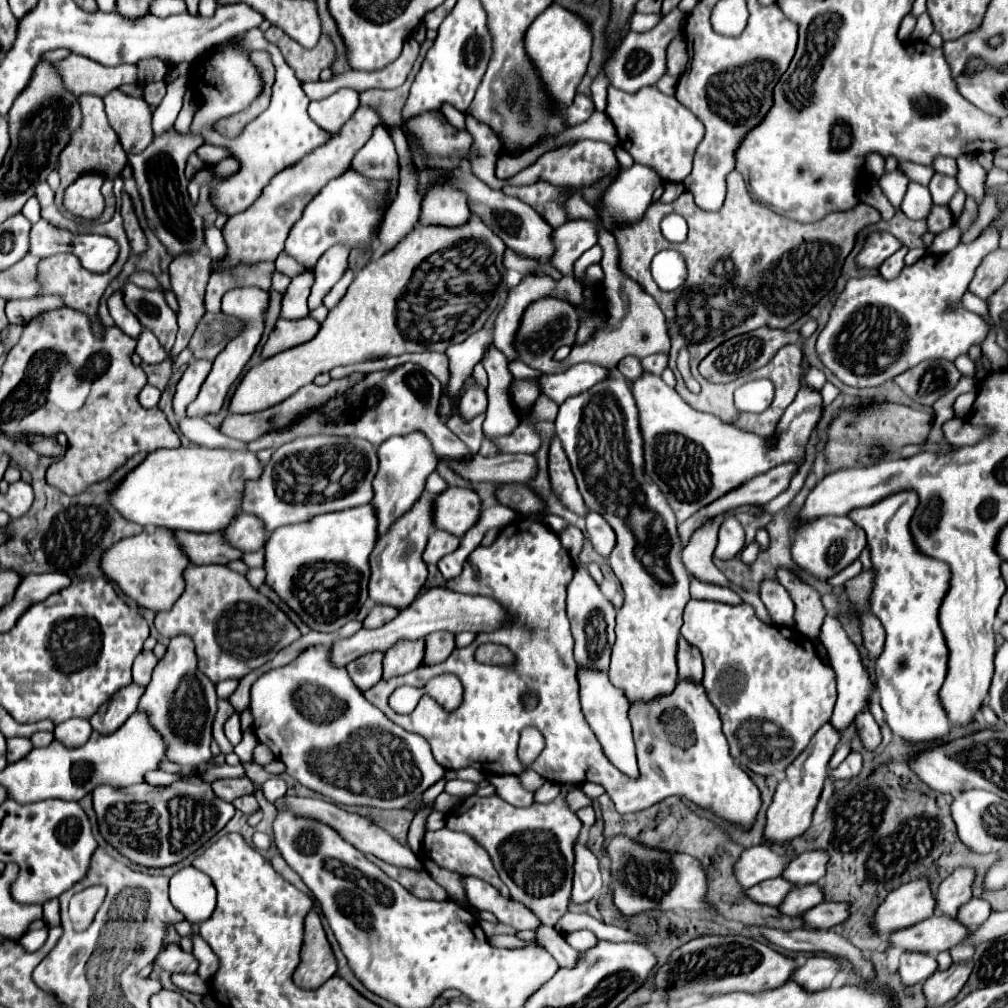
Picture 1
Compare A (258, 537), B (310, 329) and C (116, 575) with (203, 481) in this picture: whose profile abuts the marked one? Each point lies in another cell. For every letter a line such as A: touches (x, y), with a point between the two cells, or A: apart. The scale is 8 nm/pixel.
A: touches (230, 522)
B: apart
C: touches (165, 528)

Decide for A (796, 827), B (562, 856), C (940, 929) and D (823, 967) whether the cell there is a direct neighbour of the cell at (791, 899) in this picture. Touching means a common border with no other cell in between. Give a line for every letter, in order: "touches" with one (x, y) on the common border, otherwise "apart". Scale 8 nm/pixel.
A: apart
B: apart
C: apart
D: apart

